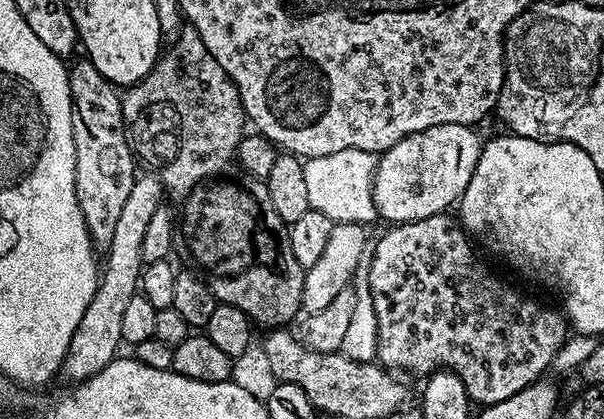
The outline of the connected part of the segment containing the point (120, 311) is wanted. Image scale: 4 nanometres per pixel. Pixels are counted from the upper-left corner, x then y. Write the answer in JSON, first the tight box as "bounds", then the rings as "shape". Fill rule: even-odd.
{"bounds":[60,174,163,382],"shape":[[[157,174],[138,175],[131,186],[131,194],[115,226],[115,235],[111,238],[111,246],[107,249],[103,267],[99,272],[97,289],[83,310],[83,318],[79,318],[79,326],[69,343],[65,361],[61,363],[60,375],[66,376],[69,382],[80,382],[99,374],[118,355],[117,347],[122,347],[122,319],[131,298],[138,295],[141,282],[143,261],[143,234],[151,223],[155,210],[163,203],[161,196],[162,177]]]}

